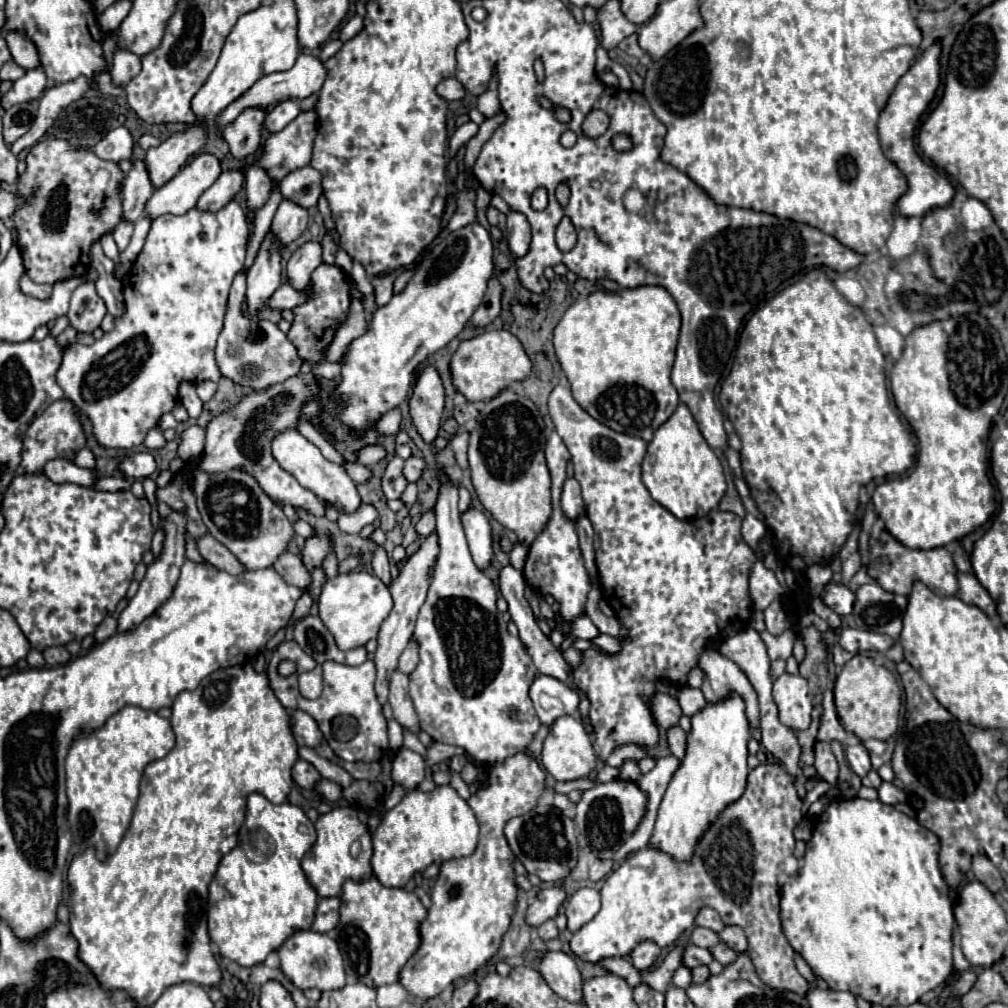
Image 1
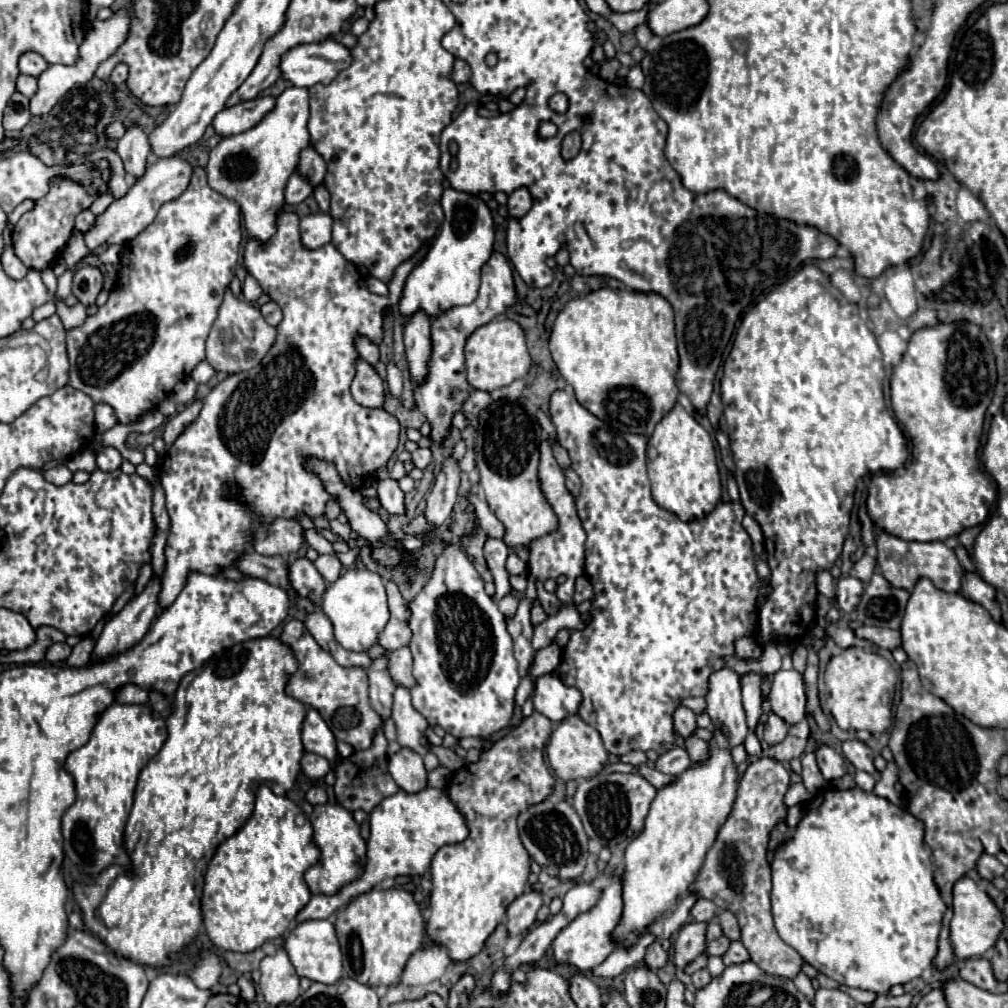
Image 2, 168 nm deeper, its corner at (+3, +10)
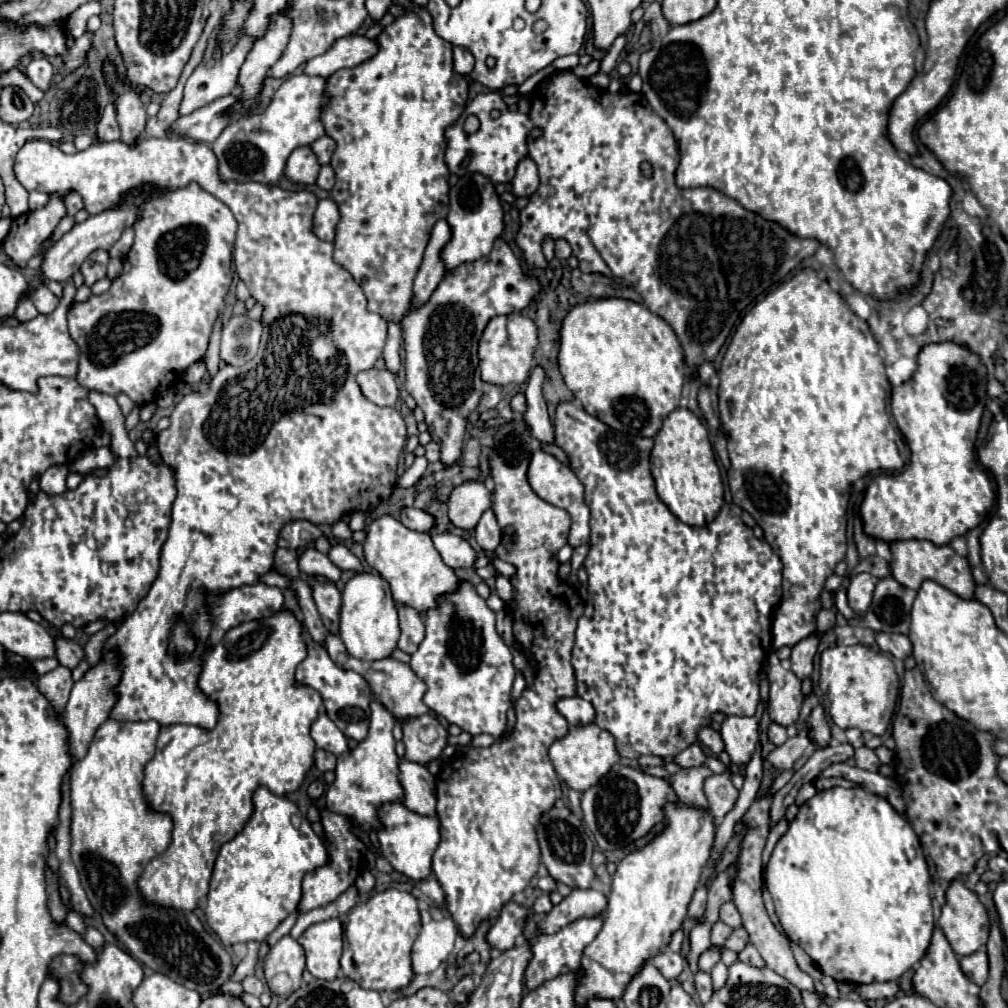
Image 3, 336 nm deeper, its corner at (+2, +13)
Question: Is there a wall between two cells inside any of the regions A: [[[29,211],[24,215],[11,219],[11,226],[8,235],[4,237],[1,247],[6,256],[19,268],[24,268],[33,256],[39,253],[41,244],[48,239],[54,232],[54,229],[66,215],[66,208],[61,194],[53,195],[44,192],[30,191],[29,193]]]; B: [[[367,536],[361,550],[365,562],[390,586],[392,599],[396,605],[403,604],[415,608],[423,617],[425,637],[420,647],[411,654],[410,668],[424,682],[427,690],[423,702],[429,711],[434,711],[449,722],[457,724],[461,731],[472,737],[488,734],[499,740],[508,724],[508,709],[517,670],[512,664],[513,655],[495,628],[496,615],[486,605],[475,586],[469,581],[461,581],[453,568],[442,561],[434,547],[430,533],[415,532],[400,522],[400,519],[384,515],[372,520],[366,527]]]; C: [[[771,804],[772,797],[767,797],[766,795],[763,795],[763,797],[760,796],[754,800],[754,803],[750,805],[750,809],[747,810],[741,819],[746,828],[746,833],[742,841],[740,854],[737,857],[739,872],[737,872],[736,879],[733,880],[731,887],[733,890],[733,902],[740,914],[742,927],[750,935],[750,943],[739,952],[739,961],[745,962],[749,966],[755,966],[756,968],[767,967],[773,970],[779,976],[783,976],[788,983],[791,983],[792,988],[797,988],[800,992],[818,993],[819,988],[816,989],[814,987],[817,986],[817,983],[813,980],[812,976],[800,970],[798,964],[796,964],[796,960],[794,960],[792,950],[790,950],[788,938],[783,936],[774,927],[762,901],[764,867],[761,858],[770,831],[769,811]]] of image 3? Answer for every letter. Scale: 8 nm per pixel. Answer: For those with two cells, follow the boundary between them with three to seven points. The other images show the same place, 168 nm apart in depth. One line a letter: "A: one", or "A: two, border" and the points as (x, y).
A: two, border (51, 195), (42, 207), (29, 211)
B: two, border (461, 581), (456, 590), (443, 595), (436, 602), (436, 606), (425, 614), (425, 617)
C: two, border (750, 943), (761, 955), (765, 966)

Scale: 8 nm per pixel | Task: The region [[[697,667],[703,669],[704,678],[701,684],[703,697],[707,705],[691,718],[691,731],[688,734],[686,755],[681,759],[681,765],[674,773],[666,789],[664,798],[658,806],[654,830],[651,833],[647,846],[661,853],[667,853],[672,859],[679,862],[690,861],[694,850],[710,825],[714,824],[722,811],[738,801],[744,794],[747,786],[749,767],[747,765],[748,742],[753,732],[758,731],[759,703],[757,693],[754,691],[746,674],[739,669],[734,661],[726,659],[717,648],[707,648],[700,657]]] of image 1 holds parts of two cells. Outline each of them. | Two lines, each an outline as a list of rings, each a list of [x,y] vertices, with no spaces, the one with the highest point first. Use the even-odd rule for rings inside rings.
[[[707,648],[697,667],[704,672],[701,690],[706,702],[719,703],[732,694],[739,695],[744,700],[750,730],[758,731],[760,721],[757,693],[742,669],[721,655],[717,648]]]
[[[735,694],[719,703],[707,703],[702,711],[692,716],[691,725],[686,755],[658,806],[654,830],[647,844],[679,862],[690,861],[710,825],[744,794],[749,776],[747,745],[753,735],[744,700]]]

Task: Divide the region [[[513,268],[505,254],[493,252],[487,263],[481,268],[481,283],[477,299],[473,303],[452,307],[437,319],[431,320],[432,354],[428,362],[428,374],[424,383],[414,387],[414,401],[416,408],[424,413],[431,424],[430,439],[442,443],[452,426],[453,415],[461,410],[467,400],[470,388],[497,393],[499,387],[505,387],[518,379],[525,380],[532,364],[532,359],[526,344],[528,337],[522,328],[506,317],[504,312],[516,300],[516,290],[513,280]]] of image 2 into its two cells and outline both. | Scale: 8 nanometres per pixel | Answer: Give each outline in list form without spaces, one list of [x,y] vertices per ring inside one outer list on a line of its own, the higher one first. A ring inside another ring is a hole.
[[[493,252],[481,268],[481,283],[477,299],[473,303],[452,307],[437,319],[431,320],[432,354],[428,362],[428,374],[424,383],[414,387],[416,408],[424,413],[431,424],[430,439],[442,443],[452,426],[453,415],[461,410],[467,400],[470,386],[466,377],[464,348],[465,342],[478,327],[495,318],[503,317],[504,312],[516,300],[513,268],[505,254]]]
[[[498,317],[486,325],[478,327],[475,332],[465,342],[464,356],[466,377],[470,388],[481,391],[493,391],[497,393],[499,387],[505,387],[509,383],[518,379],[525,380],[527,372],[532,364],[532,359],[526,344],[526,338],[528,337],[522,328],[506,317]]]

